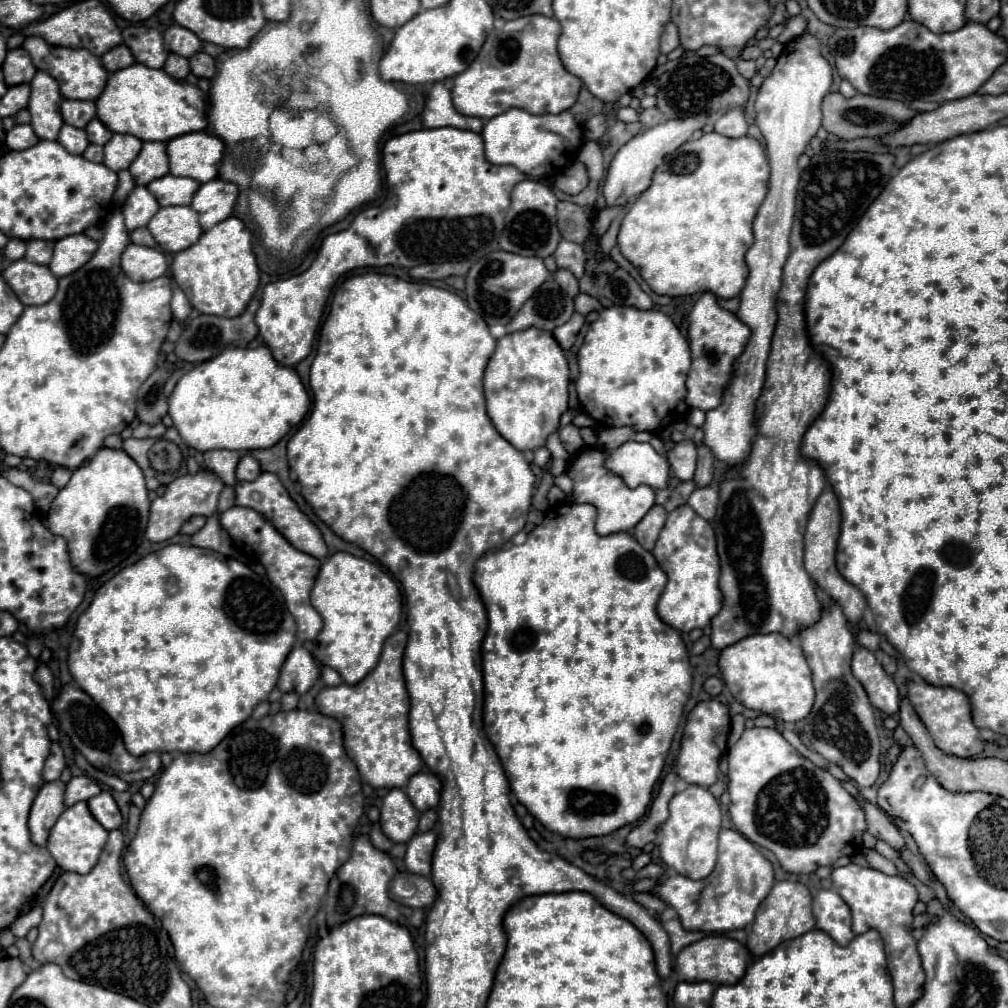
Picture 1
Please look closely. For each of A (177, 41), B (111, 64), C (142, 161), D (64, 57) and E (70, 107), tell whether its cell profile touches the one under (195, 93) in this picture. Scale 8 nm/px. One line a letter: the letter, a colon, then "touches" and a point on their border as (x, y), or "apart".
A: apart
B: touches (122, 67)
C: touches (155, 140)
D: touches (104, 87)
E: touches (96, 108)

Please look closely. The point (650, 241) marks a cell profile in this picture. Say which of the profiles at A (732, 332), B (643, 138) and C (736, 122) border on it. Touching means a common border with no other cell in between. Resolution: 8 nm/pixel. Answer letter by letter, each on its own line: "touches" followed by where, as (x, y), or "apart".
A: touches (708, 291)
B: touches (655, 170)
C: touches (730, 137)

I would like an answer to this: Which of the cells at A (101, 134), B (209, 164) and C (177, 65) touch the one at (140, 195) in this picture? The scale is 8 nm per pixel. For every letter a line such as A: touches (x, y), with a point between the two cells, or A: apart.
A: apart
B: apart
C: apart

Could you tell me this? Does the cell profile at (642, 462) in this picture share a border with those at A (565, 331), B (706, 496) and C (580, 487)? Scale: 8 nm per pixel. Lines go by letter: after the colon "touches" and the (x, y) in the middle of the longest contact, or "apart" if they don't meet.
A: apart
B: apart
C: touches (622, 479)

